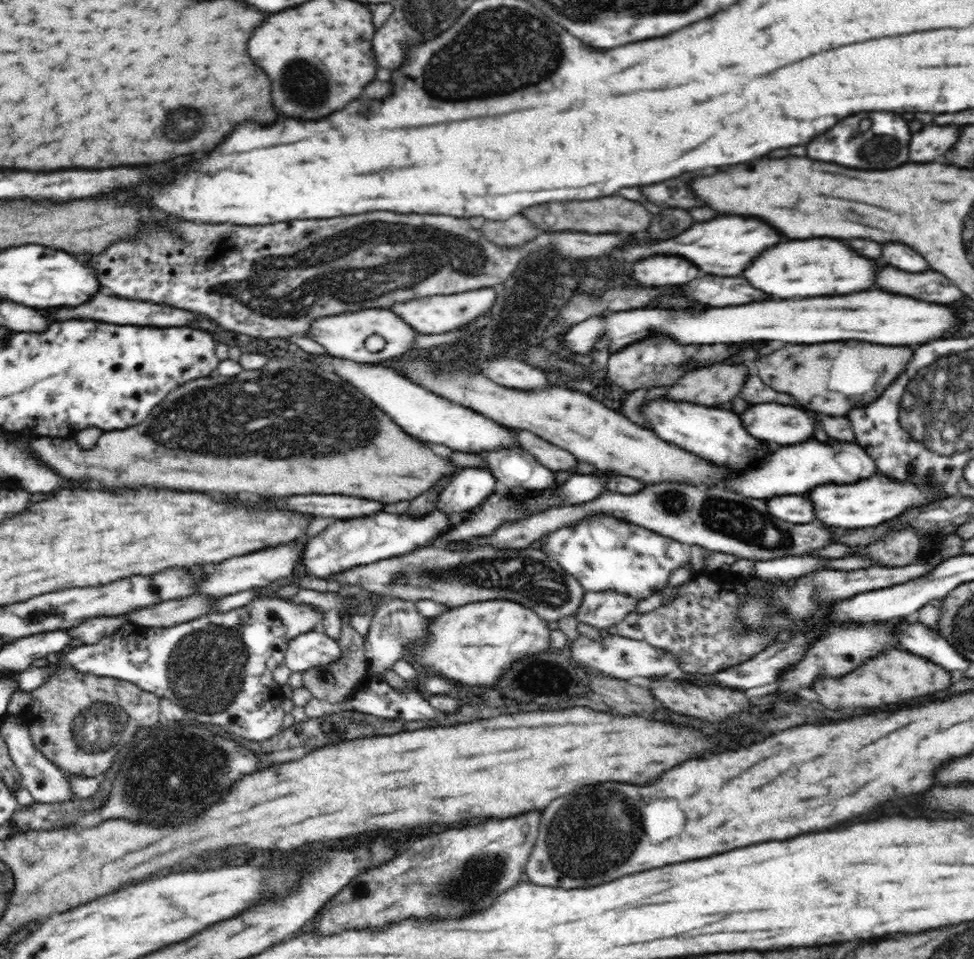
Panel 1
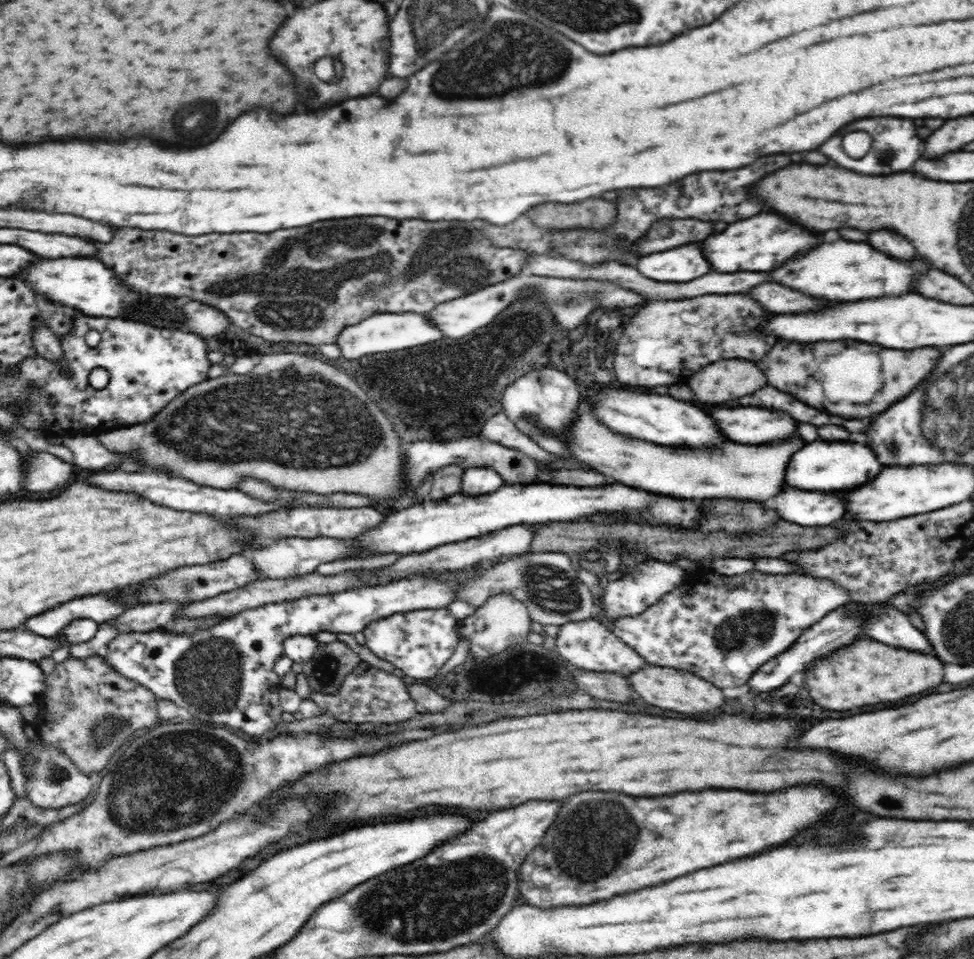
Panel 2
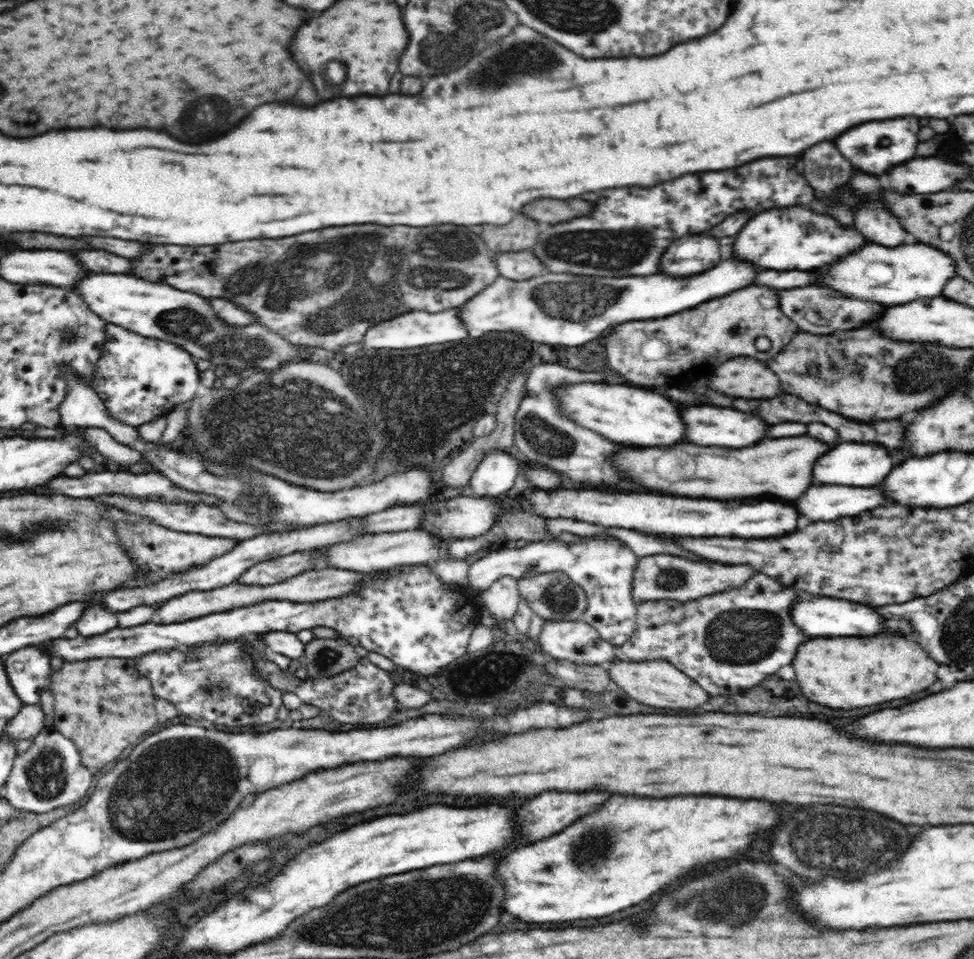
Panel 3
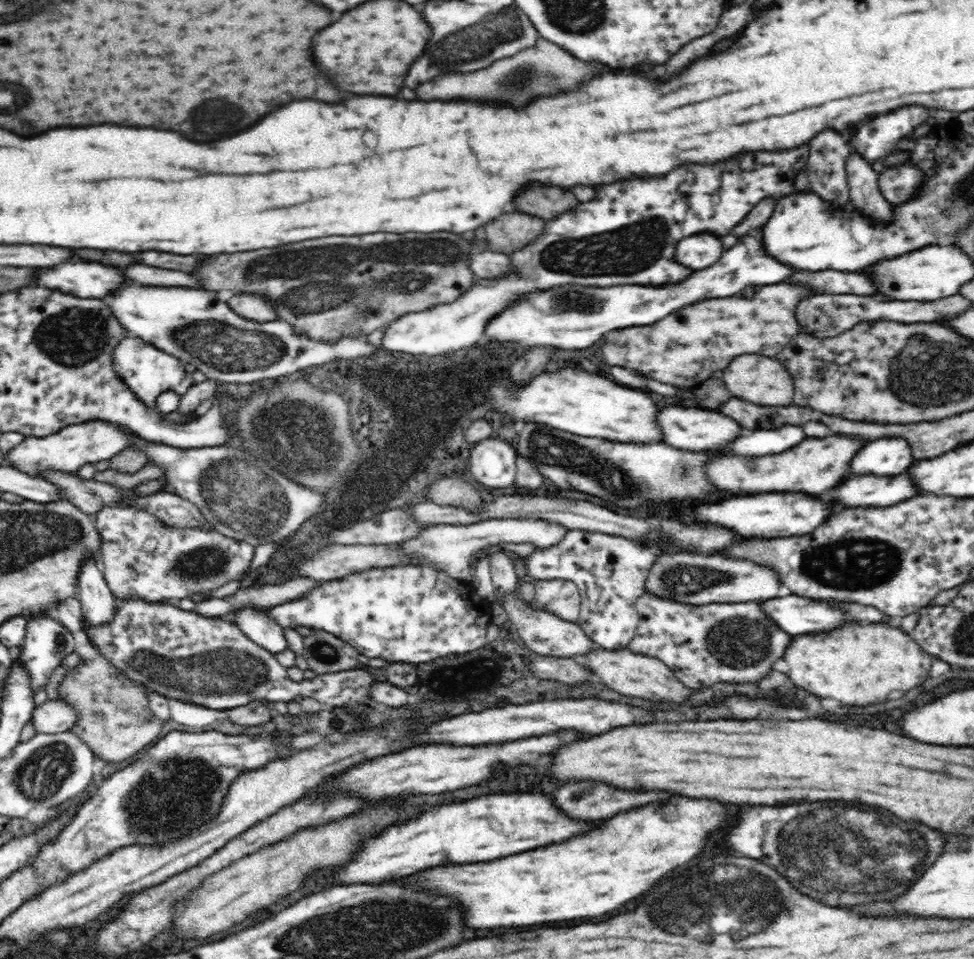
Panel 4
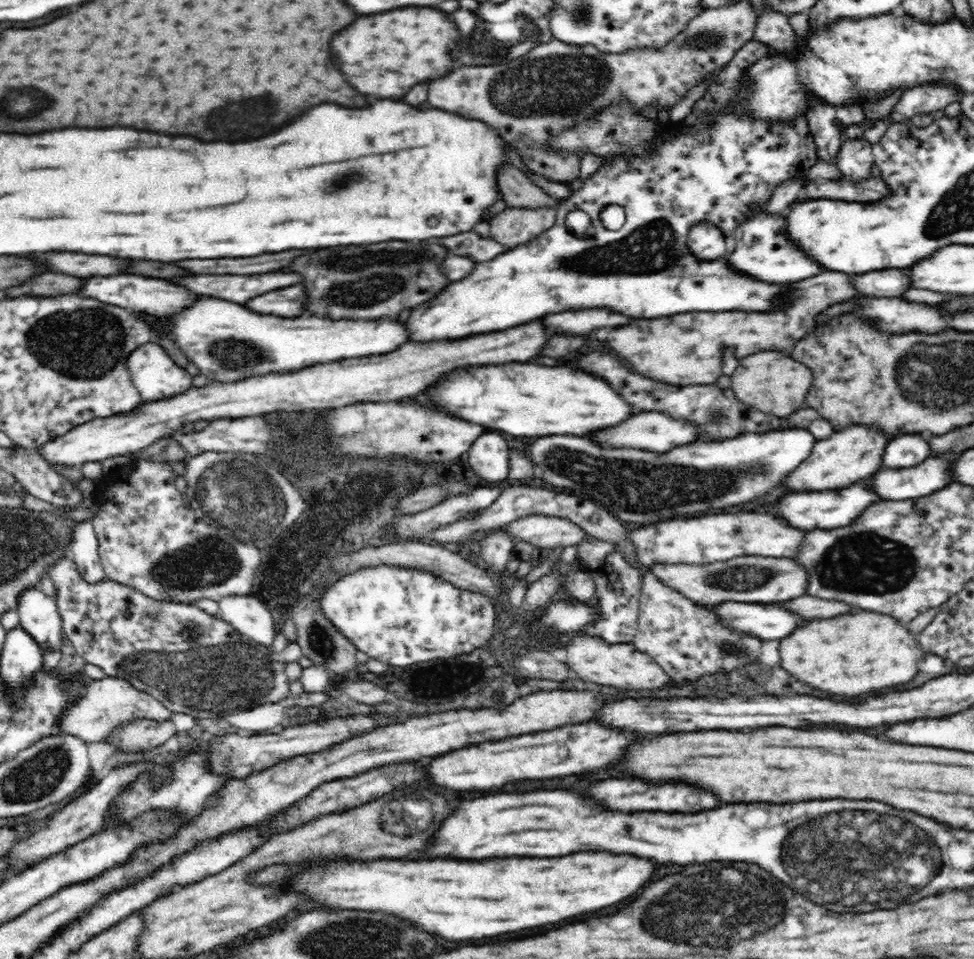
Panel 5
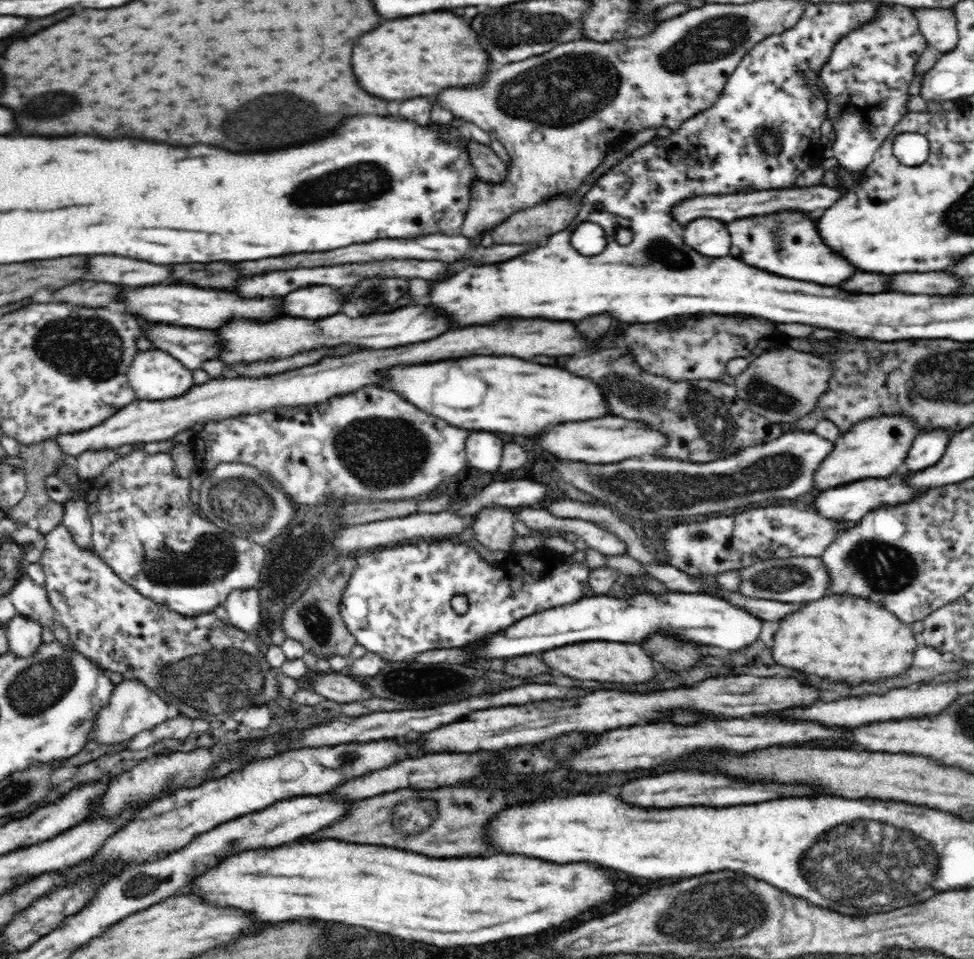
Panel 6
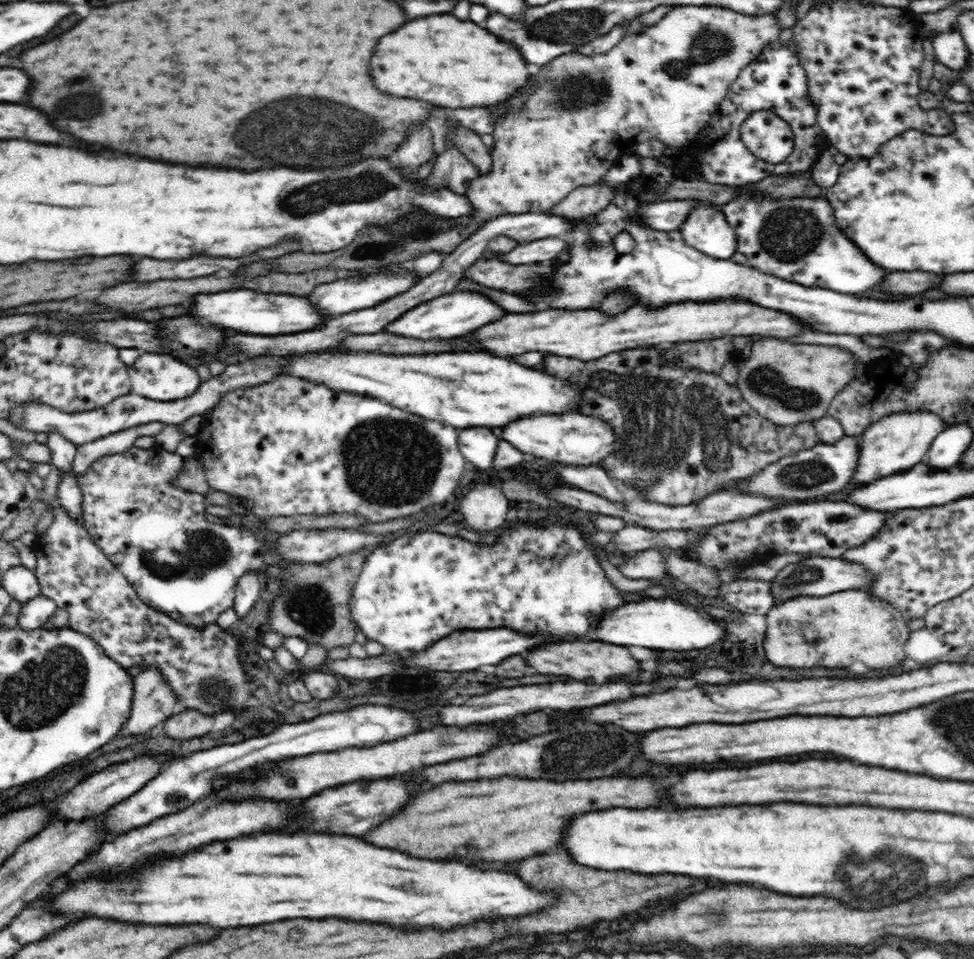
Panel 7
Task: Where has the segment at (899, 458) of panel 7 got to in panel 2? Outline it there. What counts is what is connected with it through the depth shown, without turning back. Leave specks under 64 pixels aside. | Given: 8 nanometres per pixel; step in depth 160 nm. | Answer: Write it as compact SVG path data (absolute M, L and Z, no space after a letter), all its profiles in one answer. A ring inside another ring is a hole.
M584 402L576 412L576 420L570 424L574 426L570 430L570 450L574 458L606 476L615 478L618 483L672 497L738 498L764 502L782 492L784 474L790 458L792 454L796 454L796 450L800 450L806 444L800 438L788 438L764 446L744 446L726 442L720 448L668 448L610 432L592 416L592 410Z

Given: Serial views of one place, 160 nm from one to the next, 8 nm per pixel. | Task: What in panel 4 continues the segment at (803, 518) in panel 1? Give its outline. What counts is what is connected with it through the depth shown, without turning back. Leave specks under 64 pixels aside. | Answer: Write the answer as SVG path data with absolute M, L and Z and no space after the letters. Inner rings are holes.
M898 474L898 476L854 476L846 480L842 486L836 488L836 504L840 508L856 508L856 506L892 506L896 502L904 502L909 498L920 495L918 485L910 481L908 474Z

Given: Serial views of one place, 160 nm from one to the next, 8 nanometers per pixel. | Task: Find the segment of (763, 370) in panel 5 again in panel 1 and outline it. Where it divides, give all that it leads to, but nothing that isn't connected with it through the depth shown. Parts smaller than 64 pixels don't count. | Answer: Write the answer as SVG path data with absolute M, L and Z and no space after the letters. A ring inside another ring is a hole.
M716 364L682 376L668 390L670 400L684 400L702 406L730 402L744 386L748 372L744 364Z

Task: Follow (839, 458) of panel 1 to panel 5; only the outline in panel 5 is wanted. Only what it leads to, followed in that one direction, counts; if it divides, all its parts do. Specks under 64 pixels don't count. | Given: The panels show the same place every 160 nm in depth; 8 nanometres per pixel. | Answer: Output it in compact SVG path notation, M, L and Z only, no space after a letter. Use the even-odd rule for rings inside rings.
M912 433L894 437L884 450L884 467L910 468L922 464L930 456L930 445L925 434Z

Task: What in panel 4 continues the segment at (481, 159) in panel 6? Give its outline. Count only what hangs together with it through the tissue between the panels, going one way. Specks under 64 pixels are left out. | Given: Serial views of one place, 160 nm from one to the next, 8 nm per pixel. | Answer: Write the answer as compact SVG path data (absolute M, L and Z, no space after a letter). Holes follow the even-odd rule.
M544 184L528 186L526 190L522 190L520 196L516 196L516 200L526 200L528 204L534 204L534 206L516 206L516 210L526 214L536 214L544 220L572 212L574 206L578 204L572 190L562 190L562 188L544 186Z

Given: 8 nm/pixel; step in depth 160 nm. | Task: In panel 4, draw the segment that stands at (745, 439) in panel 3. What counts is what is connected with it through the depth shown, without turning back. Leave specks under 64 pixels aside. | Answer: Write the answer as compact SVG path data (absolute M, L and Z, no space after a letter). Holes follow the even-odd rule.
M670 406L660 410L660 422L658 422L660 432L663 434L662 443L698 452L698 450L720 450L732 440L740 436L740 426L732 422L732 418L722 416L718 412L706 412L698 408L680 408L680 406Z

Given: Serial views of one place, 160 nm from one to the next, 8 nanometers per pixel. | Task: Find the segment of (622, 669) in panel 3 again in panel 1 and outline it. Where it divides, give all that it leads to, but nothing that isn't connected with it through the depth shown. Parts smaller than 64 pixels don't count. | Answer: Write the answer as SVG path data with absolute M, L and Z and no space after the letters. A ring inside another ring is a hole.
M651 677L652 686L650 686L650 692L654 694L656 700L660 700L666 708L678 712L678 714L686 714L686 716L696 716L696 718L702 718L702 720L708 720L708 722L722 722L726 720L728 716L732 714L738 714L742 710L748 708L748 698L738 692L738 690L730 690L730 688L720 688L720 686L700 686L700 684L680 684L676 680L672 680L672 677Z

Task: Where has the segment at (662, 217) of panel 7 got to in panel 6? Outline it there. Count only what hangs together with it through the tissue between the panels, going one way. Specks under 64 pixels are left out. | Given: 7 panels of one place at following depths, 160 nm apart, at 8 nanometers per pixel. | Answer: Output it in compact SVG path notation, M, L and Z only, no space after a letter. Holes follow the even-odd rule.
M813 185L804 188L772 189L752 191L750 193L729 193L710 196L696 196L682 201L671 210L671 216L682 225L696 218L716 218L726 222L738 221L751 216L764 216L781 210L800 211L804 213L820 213L830 208L840 197L842 191L824 185Z

